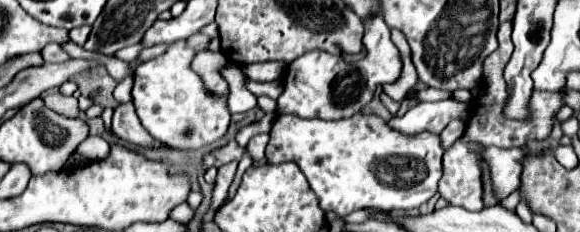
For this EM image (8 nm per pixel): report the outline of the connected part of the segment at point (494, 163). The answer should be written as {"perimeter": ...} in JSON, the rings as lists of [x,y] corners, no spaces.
{"perimeter":[[[468,143],[468,149],[480,155],[480,159],[490,167],[490,181],[494,197],[506,199],[520,185],[522,157],[520,149],[498,149],[498,147],[480,147],[478,143]]]}

